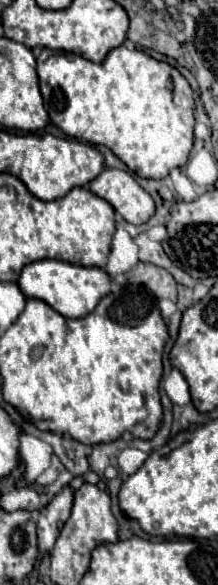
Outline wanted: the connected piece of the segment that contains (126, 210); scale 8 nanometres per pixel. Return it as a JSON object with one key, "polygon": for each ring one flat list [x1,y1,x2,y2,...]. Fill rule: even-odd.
{"polygon":[[105,168,89,184,89,190,107,200,131,224,143,224,155,214,153,198,125,170]]}

